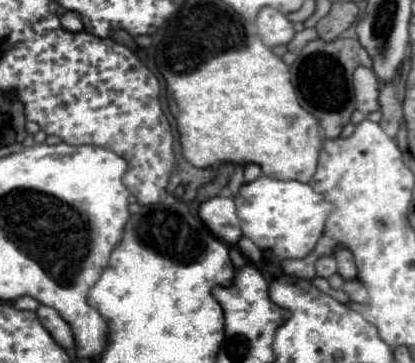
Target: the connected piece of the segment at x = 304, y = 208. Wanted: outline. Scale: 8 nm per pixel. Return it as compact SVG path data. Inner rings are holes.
M258 177L256 181L244 183L238 195L232 197L236 203L236 215L244 237L252 239L260 249L270 251L276 259L302 259L316 247L322 237L324 223L332 211L330 203L322 193L316 193L308 183L280 181L272 177Z

